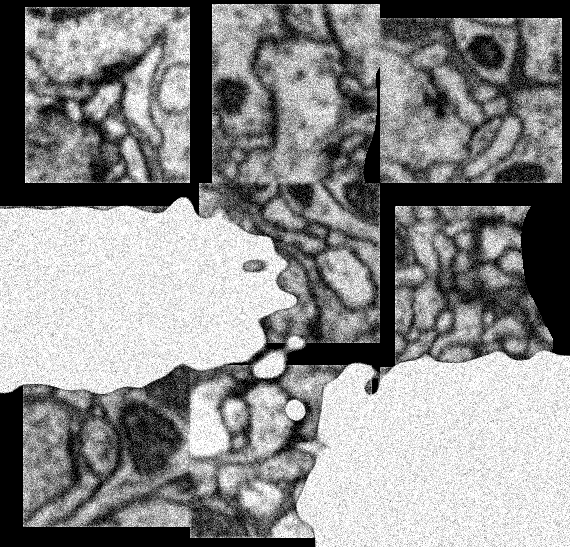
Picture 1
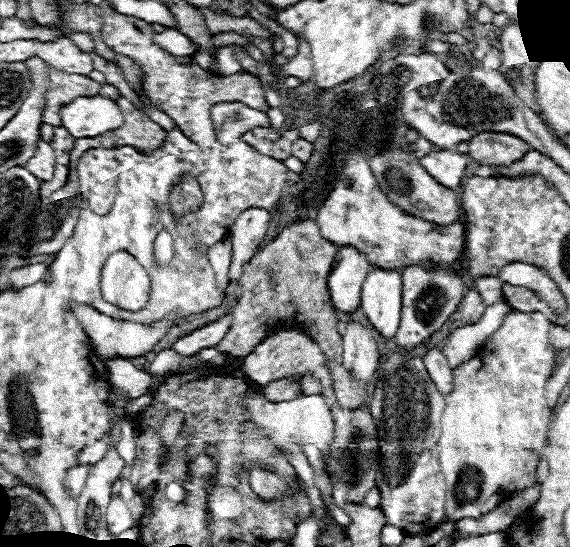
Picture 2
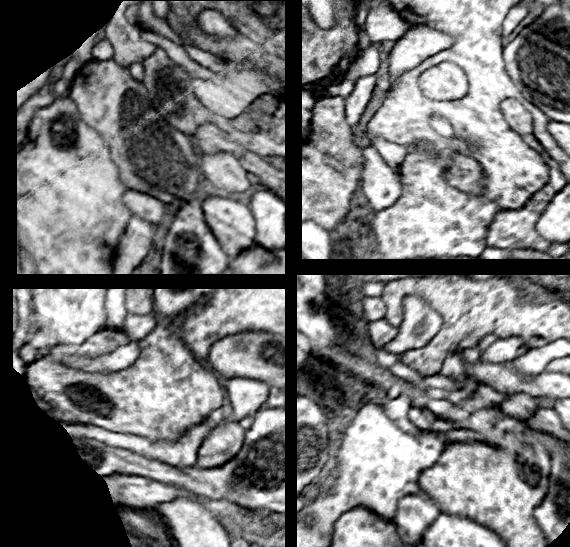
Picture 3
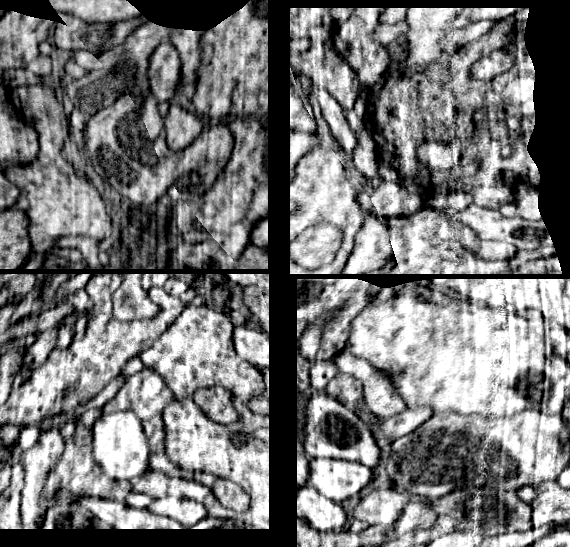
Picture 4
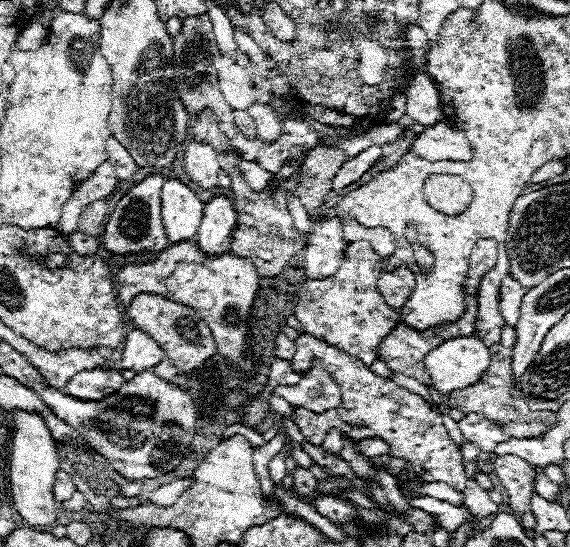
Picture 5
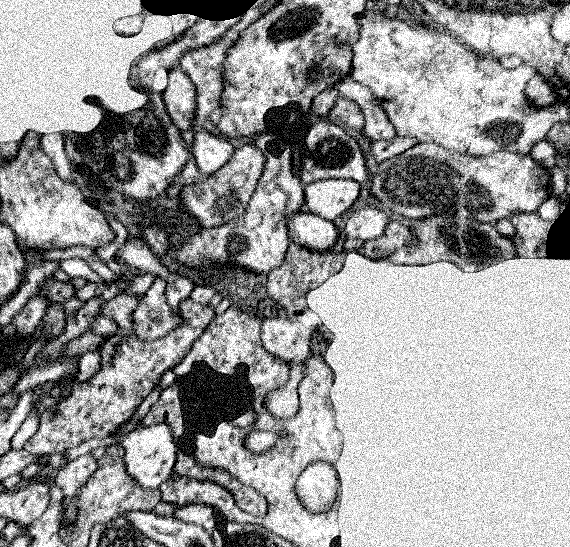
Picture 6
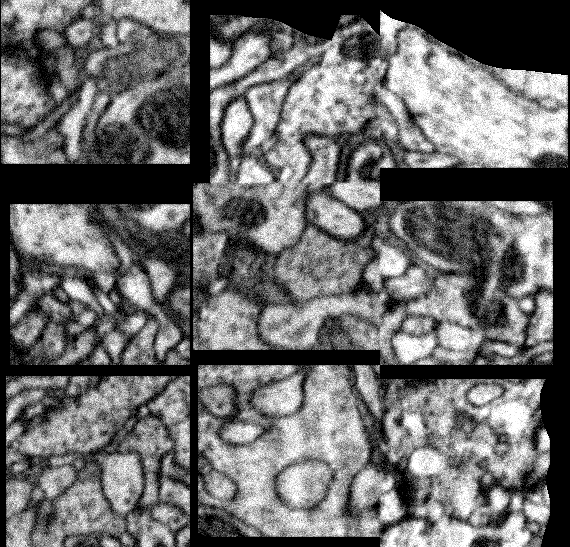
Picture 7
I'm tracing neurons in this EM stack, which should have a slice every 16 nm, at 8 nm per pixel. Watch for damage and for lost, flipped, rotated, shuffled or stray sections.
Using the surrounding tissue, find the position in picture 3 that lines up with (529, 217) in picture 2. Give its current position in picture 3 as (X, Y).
(155, 404)

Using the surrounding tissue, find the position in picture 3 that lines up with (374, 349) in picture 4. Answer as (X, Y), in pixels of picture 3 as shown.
(92, 304)

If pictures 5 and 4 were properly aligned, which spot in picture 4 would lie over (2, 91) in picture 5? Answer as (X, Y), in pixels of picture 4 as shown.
(511, 307)

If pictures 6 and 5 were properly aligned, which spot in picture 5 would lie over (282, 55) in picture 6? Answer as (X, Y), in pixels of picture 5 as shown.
(37, 294)

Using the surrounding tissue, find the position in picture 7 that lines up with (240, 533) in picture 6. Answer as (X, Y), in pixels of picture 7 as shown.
(203, 516)

